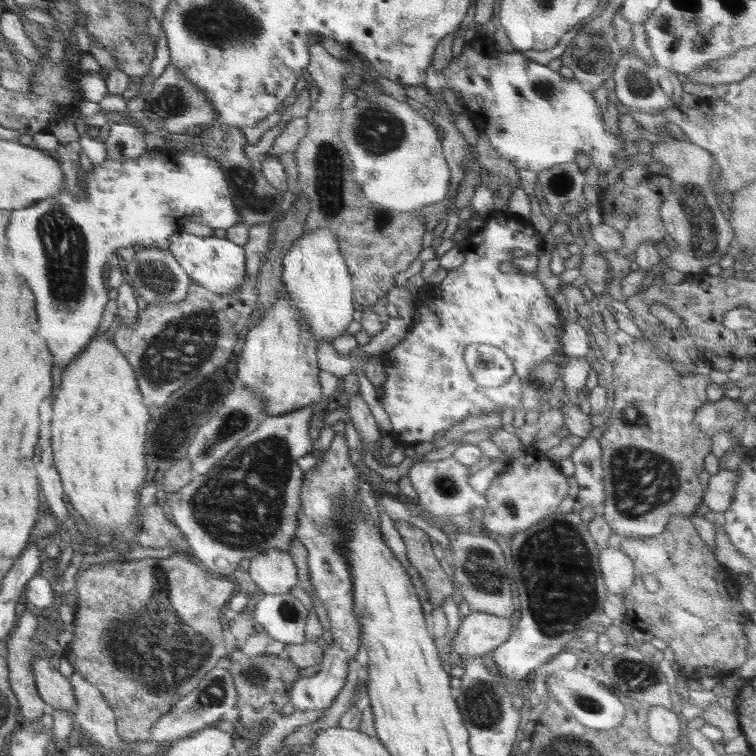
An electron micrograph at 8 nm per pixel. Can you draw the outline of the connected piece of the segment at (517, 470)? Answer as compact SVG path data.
M532 446L523 458L511 460L506 471L493 479L484 494L486 506L481 520L493 536L527 530L549 514L560 512L558 506L569 496L568 487L558 463L548 460L544 452Z

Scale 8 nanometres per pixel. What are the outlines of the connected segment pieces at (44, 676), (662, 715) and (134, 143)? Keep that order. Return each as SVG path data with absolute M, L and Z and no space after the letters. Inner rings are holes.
M34 656L33 670L37 676L38 691L46 704L66 712L73 712L80 705L74 696L69 678L62 676L60 671L52 670L48 660Z
M662 706L648 708L648 734L658 744L683 746L683 726L677 712Z
M111 123L105 140L107 158L112 160L136 160L148 150L146 135L131 123Z

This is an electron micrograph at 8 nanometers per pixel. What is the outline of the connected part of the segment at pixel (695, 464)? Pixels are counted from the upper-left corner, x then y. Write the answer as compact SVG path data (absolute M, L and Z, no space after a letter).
M639 342L619 345L620 354L613 361L614 404L608 428L599 444L602 448L604 506L602 516L614 534L623 538L654 537L661 534L668 520L676 514L690 516L702 506L703 491L699 474L705 470L704 458L711 453L711 440L697 426L697 411L708 402L707 389L713 386L708 375L674 374L654 351L644 350Z

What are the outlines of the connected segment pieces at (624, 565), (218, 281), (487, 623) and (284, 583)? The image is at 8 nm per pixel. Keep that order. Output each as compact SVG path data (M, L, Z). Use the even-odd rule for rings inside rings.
M607 547L599 552L599 565L606 590L624 596L634 580L632 560L619 547Z
M178 231L170 236L169 250L173 253L178 264L190 276L192 283L200 284L220 295L238 294L240 286L246 280L246 255L244 247L231 242L227 237L219 238L195 236Z
M472 612L462 617L449 646L464 658L486 656L510 638L515 625L506 617Z
M272 550L250 560L249 575L258 589L266 594L290 593L298 584L298 573L292 556Z

